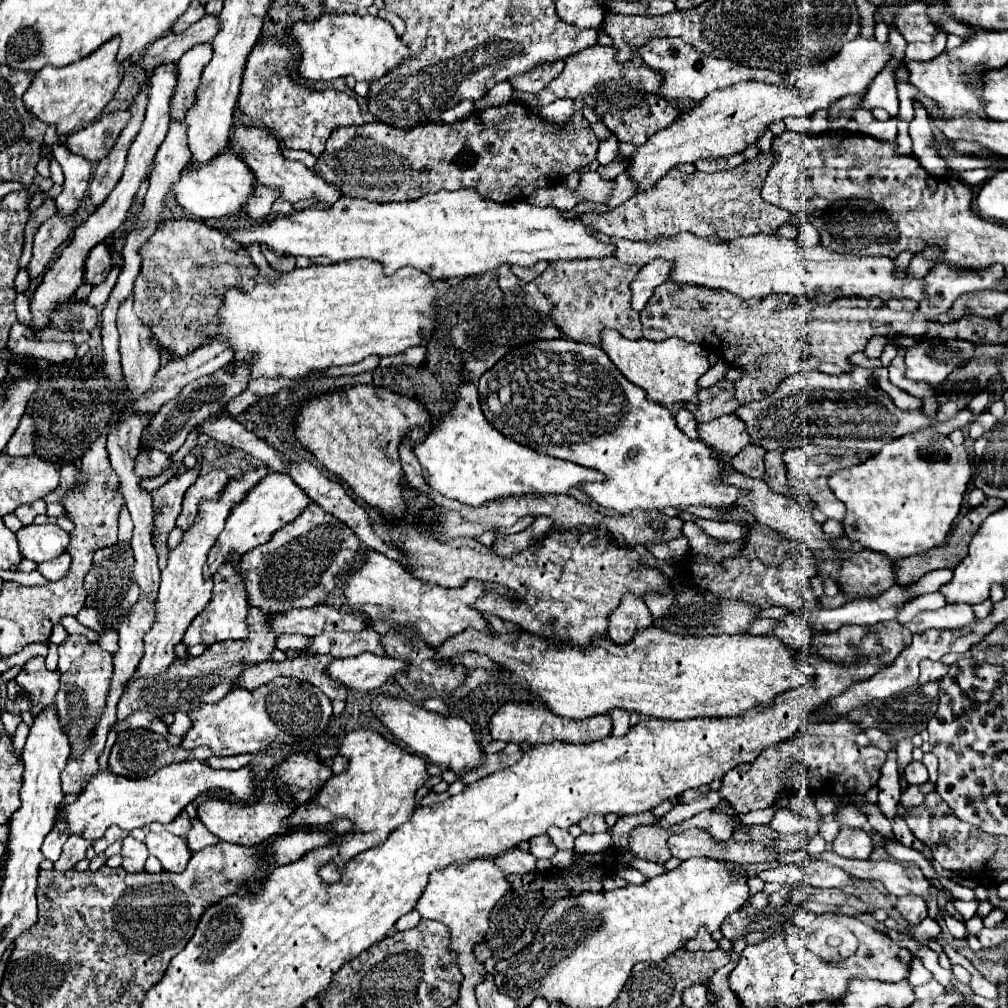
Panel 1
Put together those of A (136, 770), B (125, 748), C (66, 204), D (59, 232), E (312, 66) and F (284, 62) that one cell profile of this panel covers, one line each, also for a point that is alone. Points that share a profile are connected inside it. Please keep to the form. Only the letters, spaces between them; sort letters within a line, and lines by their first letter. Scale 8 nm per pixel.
A B
C
D
E
F

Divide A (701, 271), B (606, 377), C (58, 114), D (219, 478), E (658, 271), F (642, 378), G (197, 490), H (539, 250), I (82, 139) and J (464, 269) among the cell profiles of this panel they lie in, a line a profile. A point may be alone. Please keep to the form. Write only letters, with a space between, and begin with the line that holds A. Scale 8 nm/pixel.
A
B
C
D G
E
F
H J
I

